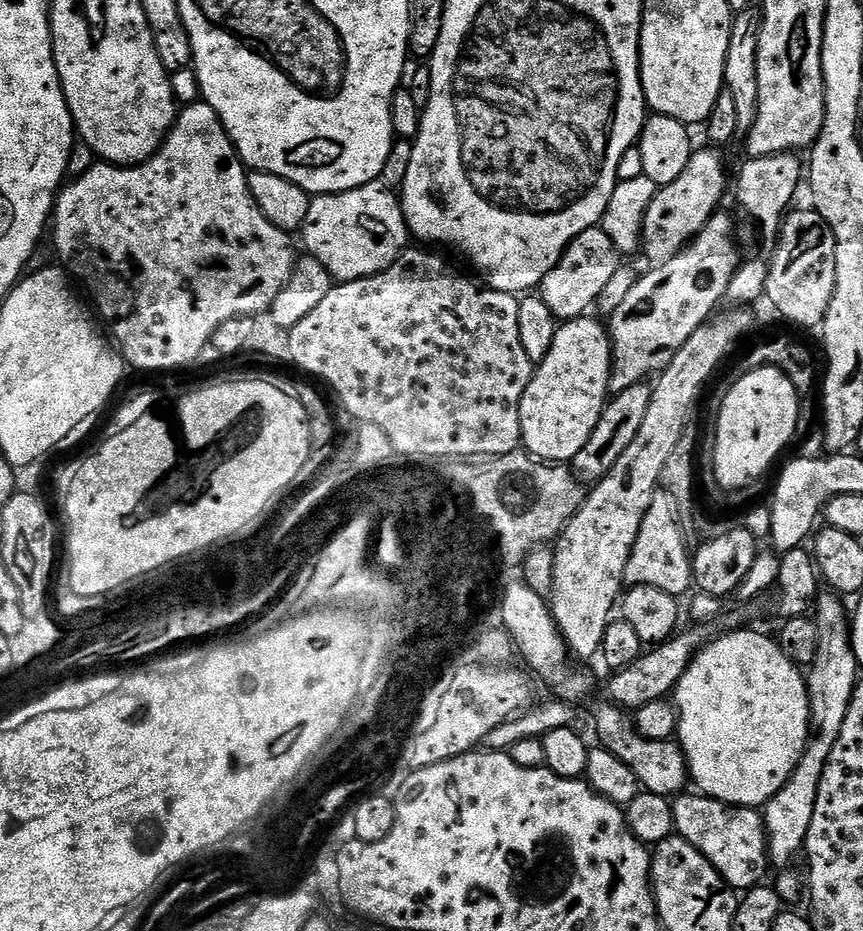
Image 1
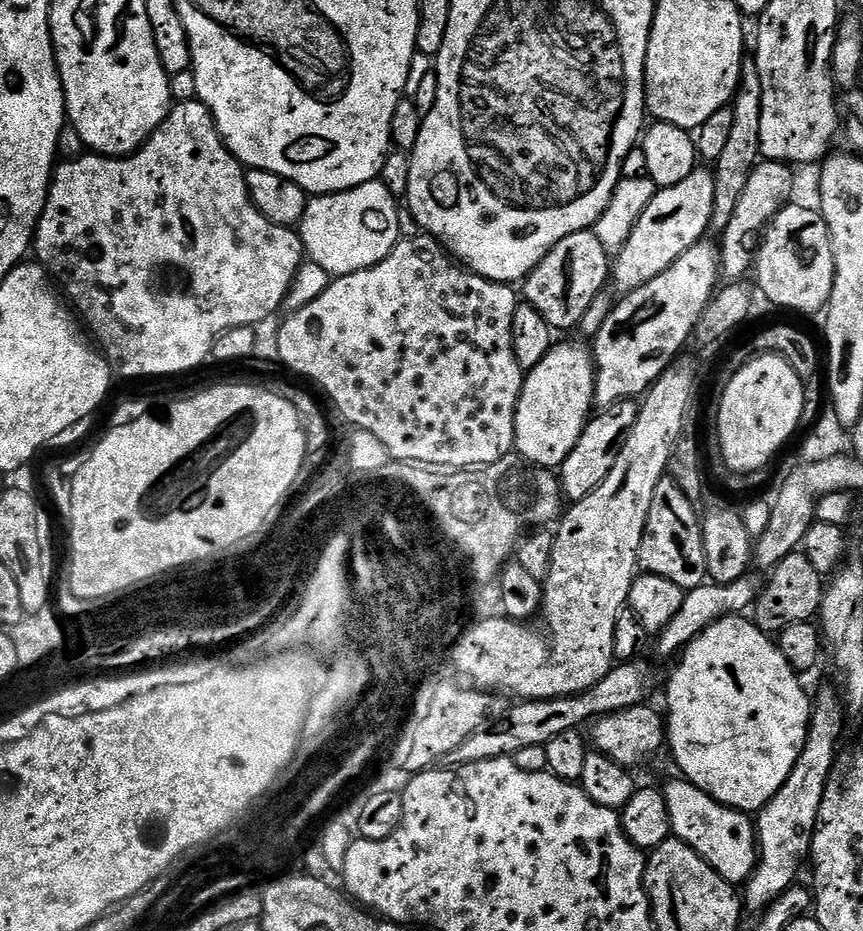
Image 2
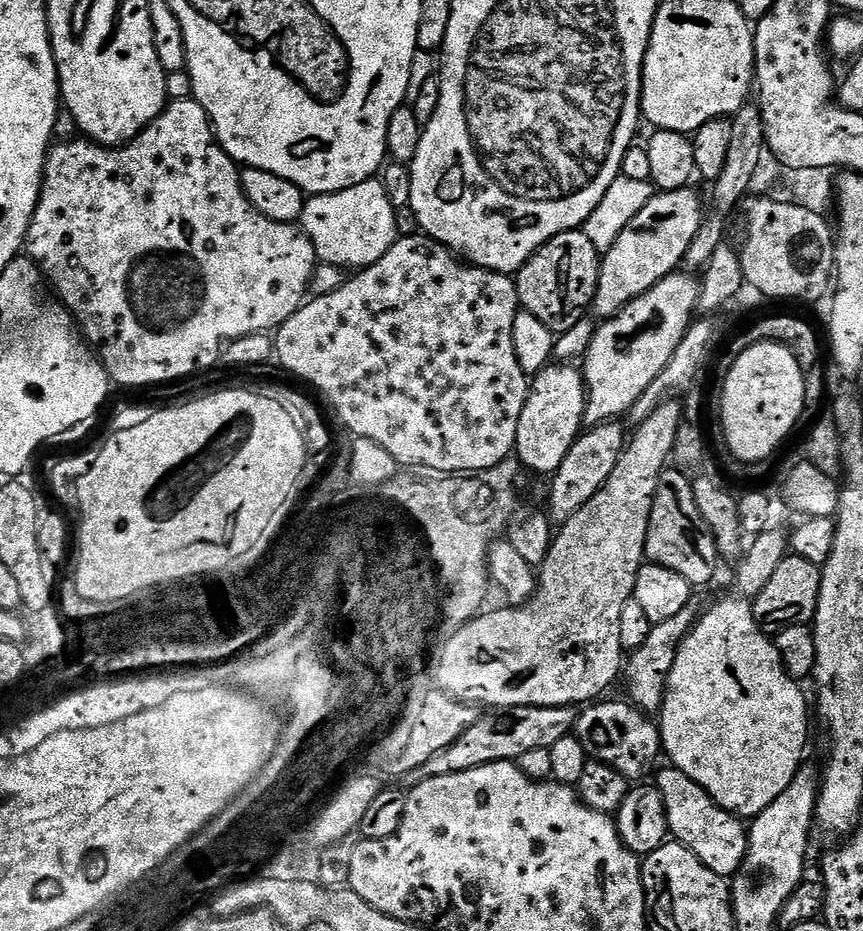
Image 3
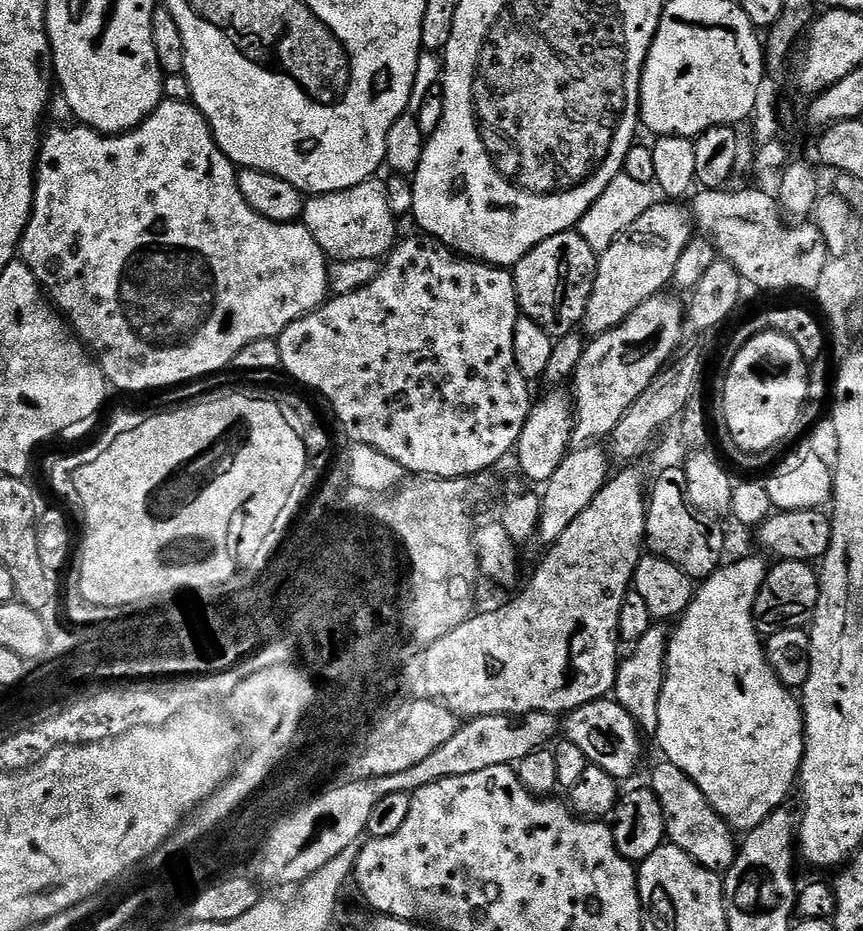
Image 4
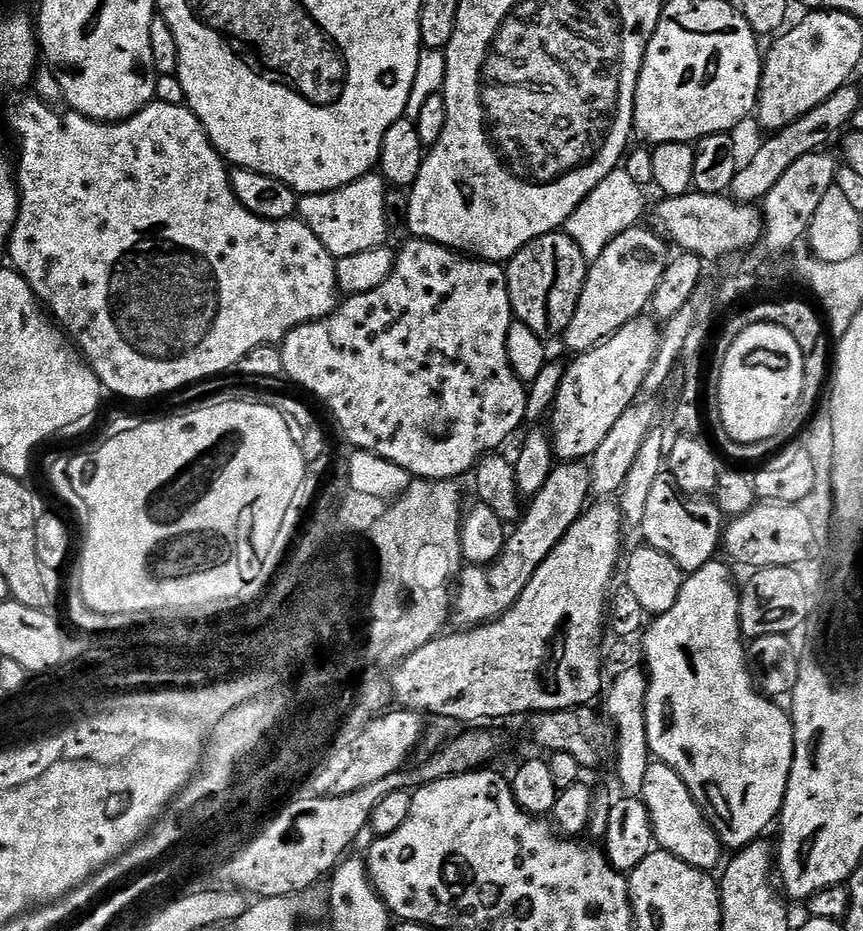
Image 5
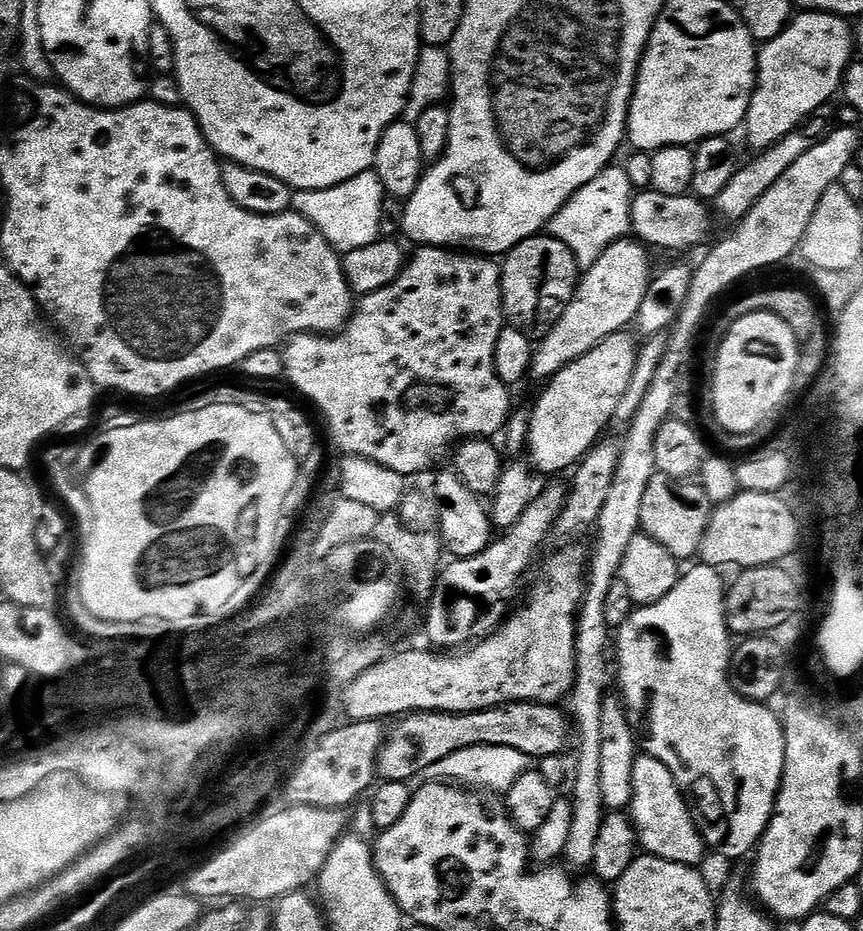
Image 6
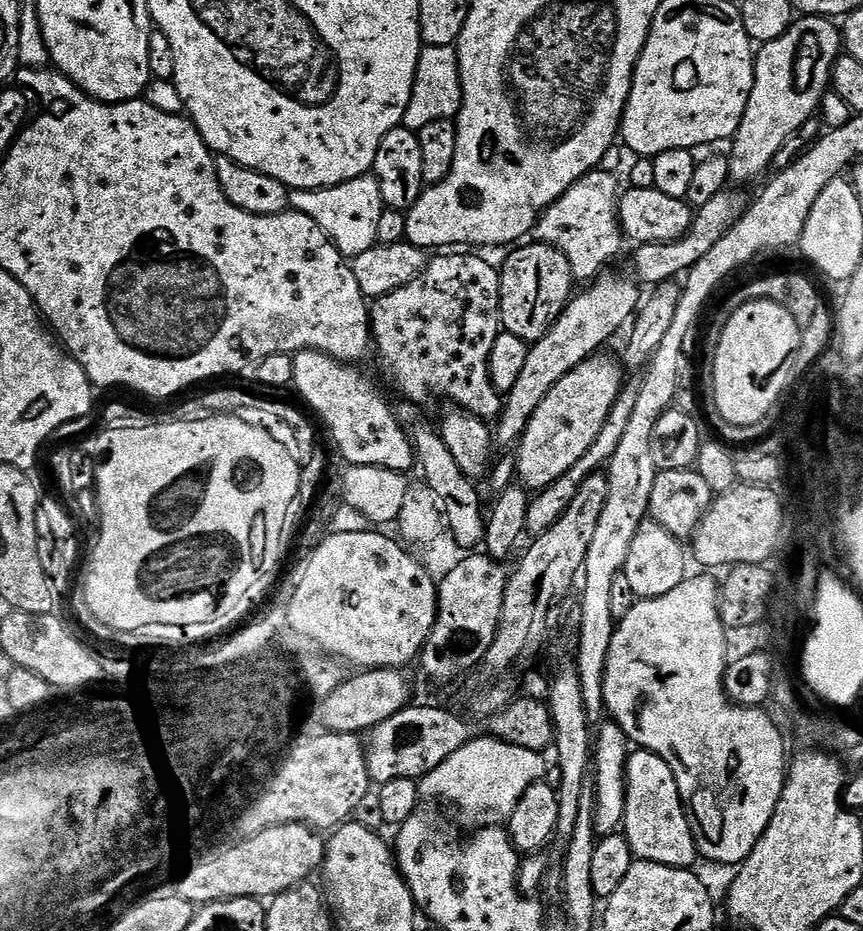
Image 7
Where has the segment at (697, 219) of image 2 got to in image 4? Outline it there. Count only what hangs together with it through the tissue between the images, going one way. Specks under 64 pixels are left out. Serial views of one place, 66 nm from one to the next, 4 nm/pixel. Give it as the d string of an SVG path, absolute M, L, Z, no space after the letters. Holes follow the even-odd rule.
M664 203L668 204L653 204L642 218L638 218L638 222L626 226L626 230L610 242L608 249L599 253L594 286L582 321L585 333L592 332L593 337L598 337L618 327L623 320L630 318L630 314L634 314L634 310L638 310L638 306L642 306L642 302L651 296L661 295L672 284L678 258L694 237L694 221L689 209L680 205L683 203Z

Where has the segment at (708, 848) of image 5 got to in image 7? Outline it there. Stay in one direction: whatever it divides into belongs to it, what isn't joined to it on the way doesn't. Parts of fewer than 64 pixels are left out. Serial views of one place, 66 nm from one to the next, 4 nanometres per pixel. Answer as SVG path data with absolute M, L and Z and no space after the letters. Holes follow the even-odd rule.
M636 750L628 758L628 801L622 834L630 842L636 860L658 862L671 868L691 869L698 860L696 843L684 799L680 797L674 770L658 754Z

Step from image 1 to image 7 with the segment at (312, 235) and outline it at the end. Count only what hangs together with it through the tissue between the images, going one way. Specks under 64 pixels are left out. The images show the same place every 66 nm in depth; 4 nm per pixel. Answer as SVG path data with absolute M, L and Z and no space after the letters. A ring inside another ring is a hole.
M375 175L359 176L350 182L342 182L329 188L306 190L297 188L290 196L291 211L314 218L318 226L330 238L330 242L345 258L351 258L370 250L377 244L378 220L385 210L382 190Z

